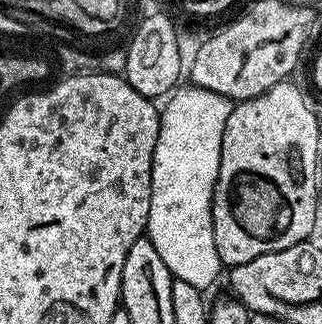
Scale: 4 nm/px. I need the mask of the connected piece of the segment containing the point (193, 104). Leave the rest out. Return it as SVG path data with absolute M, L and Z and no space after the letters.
M192 85L178 86L168 96L167 102L169 104L166 107L160 108L161 128L159 137L155 141L147 238L151 241L151 245L155 245L159 257L163 257L163 265L167 265L169 274L174 279L187 281L187 285L195 285L195 289L204 292L220 275L221 278L223 275L223 264L215 249L213 190L219 177L223 129L227 129L227 117L231 117L235 103L234 100L219 93L211 93L211 89Z

